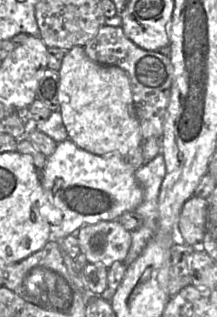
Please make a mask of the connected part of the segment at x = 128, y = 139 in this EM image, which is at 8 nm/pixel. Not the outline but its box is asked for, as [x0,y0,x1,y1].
[59,46,144,155]

